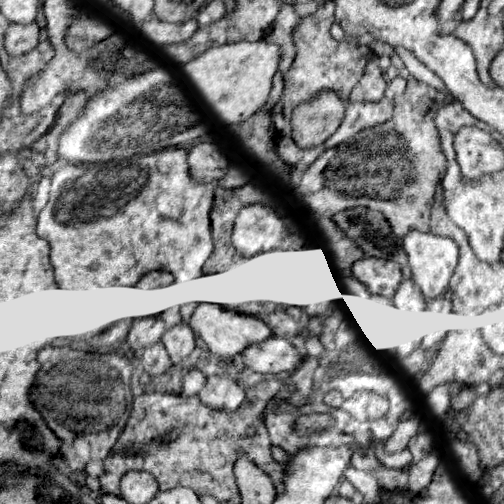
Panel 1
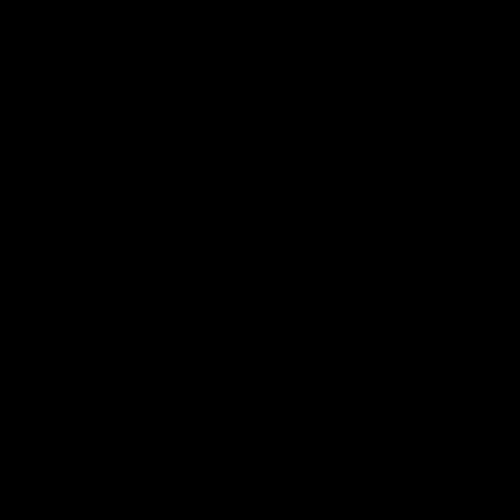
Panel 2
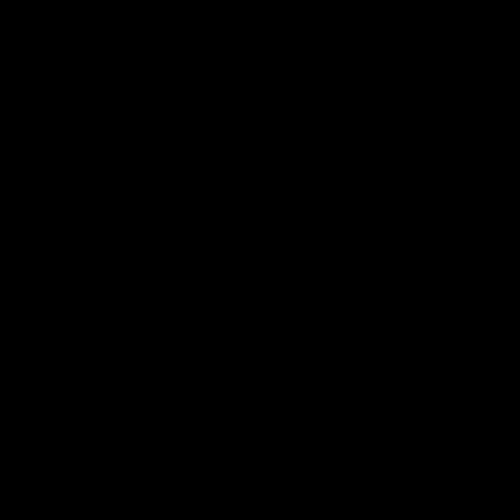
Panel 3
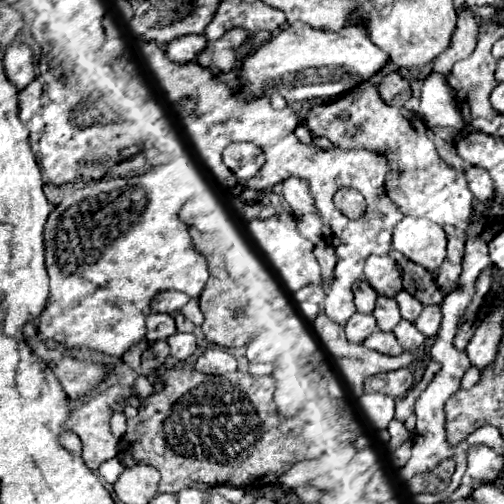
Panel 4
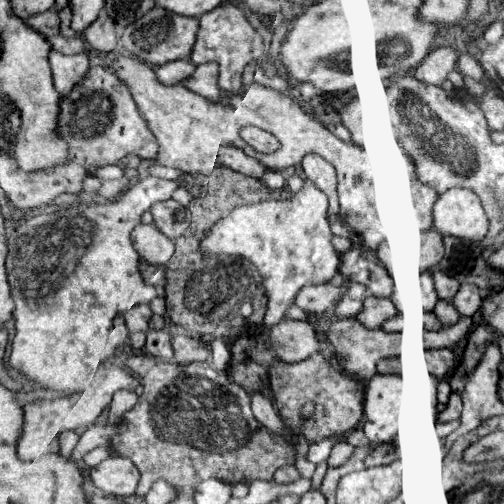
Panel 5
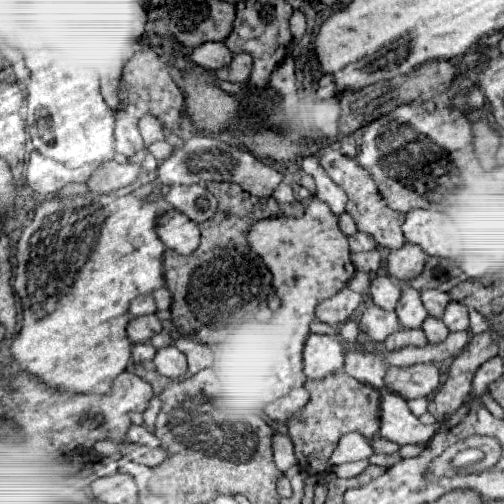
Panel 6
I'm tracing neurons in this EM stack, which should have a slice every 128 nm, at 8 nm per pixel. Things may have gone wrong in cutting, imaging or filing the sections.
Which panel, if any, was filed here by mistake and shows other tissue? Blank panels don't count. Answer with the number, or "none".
none

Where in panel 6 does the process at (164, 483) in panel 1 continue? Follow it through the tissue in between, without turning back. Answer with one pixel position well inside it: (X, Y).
(215, 447)

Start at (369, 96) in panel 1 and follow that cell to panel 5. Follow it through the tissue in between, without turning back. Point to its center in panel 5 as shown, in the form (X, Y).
(441, 62)

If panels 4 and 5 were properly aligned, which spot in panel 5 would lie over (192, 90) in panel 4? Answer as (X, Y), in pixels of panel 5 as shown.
(184, 105)

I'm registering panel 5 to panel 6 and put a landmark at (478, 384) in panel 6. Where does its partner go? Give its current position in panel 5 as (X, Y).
(495, 367)

